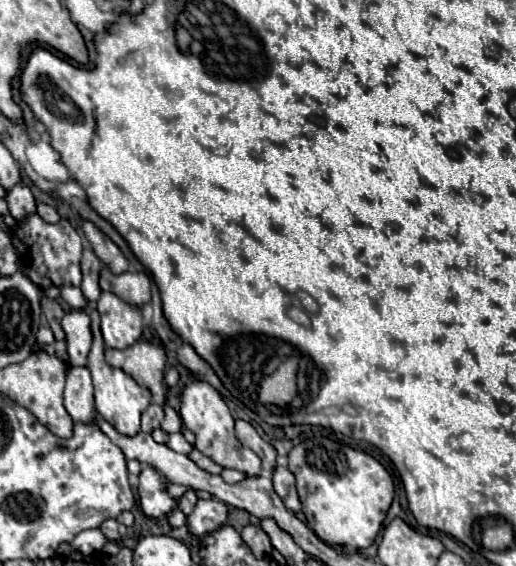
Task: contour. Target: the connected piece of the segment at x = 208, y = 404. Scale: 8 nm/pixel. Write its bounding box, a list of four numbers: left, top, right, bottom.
[180,380,262,478]

